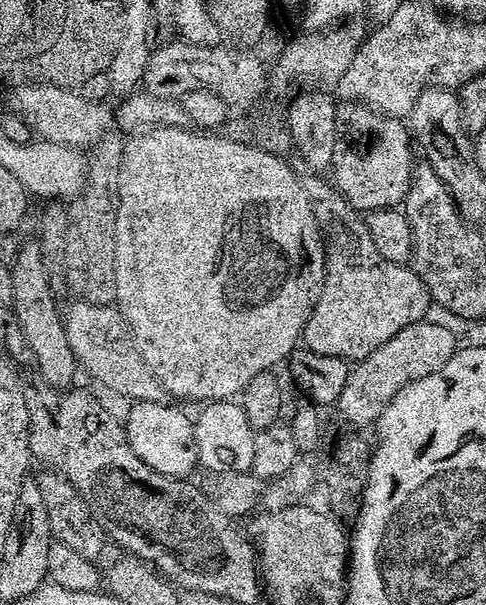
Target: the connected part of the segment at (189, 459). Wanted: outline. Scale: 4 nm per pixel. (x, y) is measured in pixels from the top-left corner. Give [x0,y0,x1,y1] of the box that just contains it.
[126,404,200,478]

